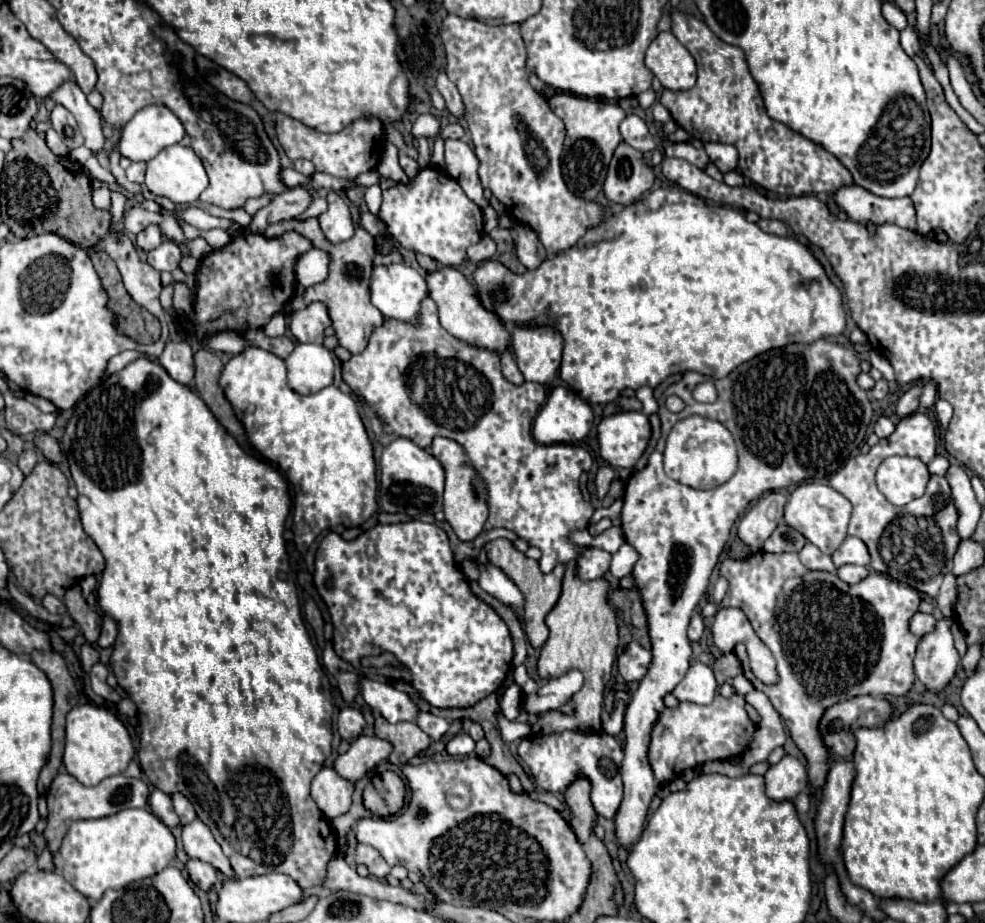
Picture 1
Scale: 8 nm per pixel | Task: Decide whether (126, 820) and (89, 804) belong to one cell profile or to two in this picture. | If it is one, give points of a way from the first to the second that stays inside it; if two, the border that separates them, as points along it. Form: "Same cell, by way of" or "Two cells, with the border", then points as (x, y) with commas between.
Two cells, with the border (53, 855), (59, 852), (62, 840), (75, 821), (105, 818), (127, 809), (148, 808)

